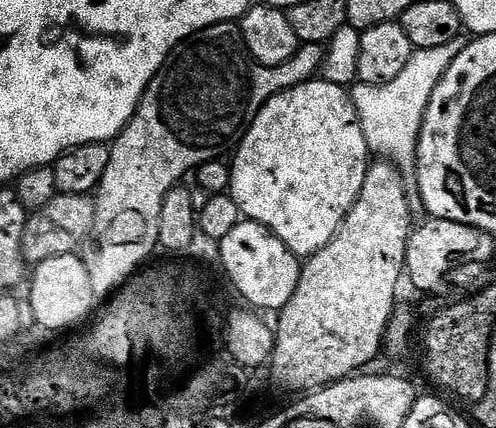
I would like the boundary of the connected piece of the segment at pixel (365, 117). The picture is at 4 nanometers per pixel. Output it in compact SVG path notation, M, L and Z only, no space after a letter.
M463 36L450 39L450 43L442 47L417 49L412 54L410 63L402 67L402 75L398 79L390 79L385 85L351 86L352 101L362 123L362 131L366 135L369 154L378 156L385 162L394 163L401 174L411 174L416 168L416 148L420 142L420 128L426 115L426 107L450 63L458 59L466 44Z

